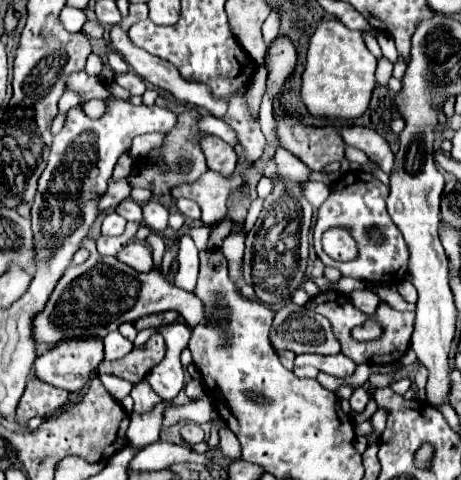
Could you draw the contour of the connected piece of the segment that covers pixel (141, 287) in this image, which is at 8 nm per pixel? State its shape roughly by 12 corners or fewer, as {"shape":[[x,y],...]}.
{"shape":[[96,242],[32,318],[38,346],[104,338],[124,322],[204,306],[162,274],[140,274]]}

